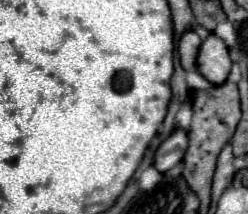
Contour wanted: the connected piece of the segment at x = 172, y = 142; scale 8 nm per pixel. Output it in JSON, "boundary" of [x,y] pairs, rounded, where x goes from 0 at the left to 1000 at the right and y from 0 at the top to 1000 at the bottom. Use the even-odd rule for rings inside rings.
{"boundary":[[[710,607],[694,617],[694,636],[677,636],[645,692],[621,720],[621,785],[637,804],[677,804],[685,785],[702,785],[750,720],[758,692],[758,626],[742,607]]]}

